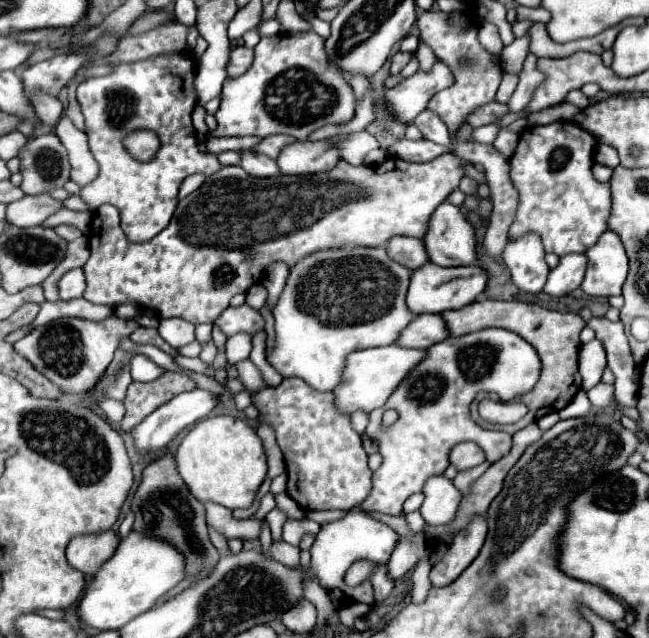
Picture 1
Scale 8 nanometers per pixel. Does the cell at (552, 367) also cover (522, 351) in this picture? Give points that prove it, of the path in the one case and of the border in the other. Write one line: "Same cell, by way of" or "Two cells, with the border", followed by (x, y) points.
Two cells, with the border (491, 327), (504, 328), (511, 330), (511, 332), (516, 332), (537, 351), (542, 368), (538, 382), (531, 390)

